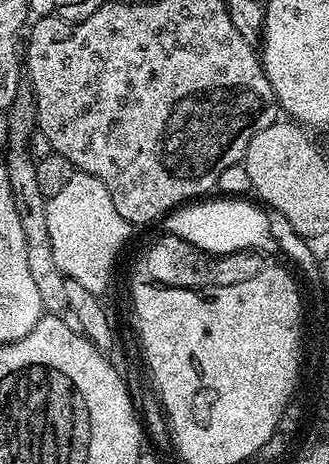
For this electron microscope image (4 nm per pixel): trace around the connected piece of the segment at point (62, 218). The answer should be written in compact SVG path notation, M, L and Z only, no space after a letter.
M83 173L72 176L57 189L45 202L44 212L50 233L50 245L54 261L65 277L78 281L82 289L100 295L107 292L108 282L112 279L112 266L116 263L116 254L124 247L128 239L130 224L114 209L114 201L98 181Z

